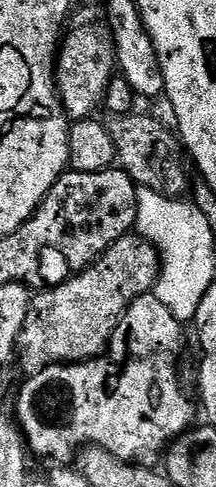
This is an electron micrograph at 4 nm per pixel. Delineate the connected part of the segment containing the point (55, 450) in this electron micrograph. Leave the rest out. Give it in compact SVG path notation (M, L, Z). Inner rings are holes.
M157 294L141 295L122 315L105 353L80 363L53 363L40 373L29 376L22 387L16 414L25 446L40 458L51 459L51 464L66 465L85 443L95 443L114 459L153 468L157 464L154 462L165 456L166 448L195 422L194 407L182 392L182 383L178 380L182 331L183 324L172 317L168 305L159 301Z

